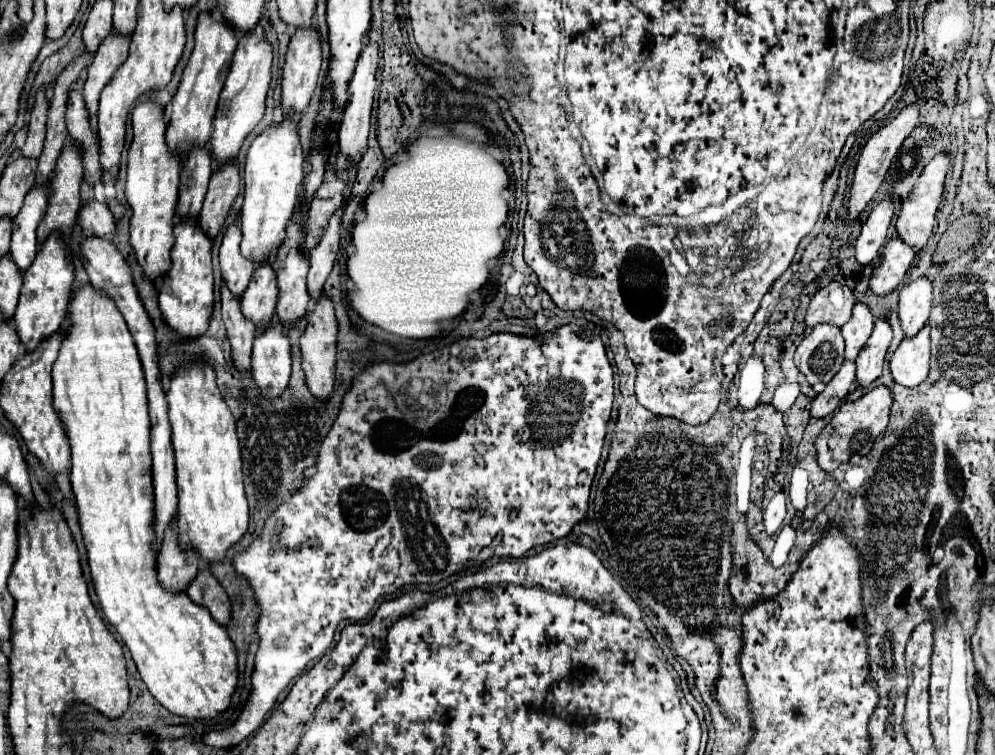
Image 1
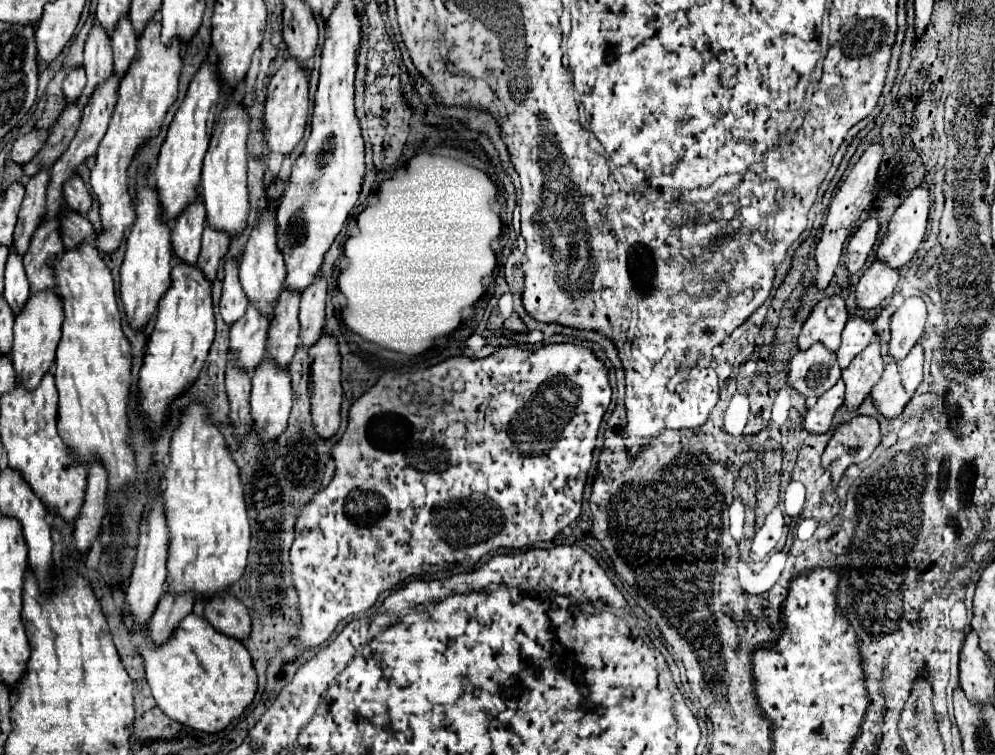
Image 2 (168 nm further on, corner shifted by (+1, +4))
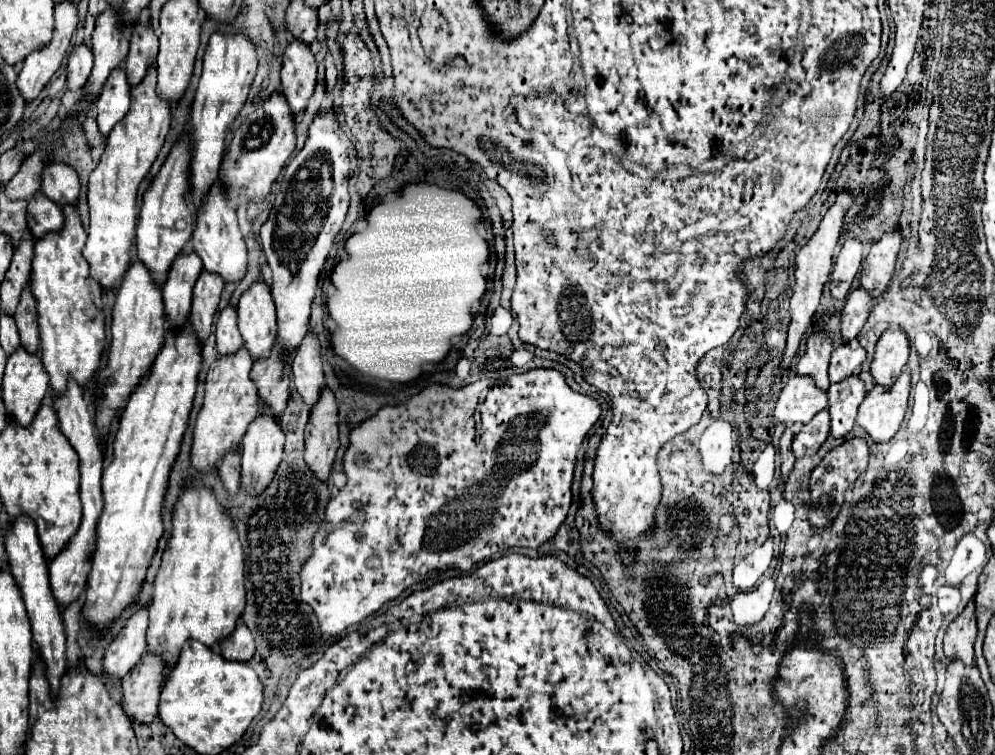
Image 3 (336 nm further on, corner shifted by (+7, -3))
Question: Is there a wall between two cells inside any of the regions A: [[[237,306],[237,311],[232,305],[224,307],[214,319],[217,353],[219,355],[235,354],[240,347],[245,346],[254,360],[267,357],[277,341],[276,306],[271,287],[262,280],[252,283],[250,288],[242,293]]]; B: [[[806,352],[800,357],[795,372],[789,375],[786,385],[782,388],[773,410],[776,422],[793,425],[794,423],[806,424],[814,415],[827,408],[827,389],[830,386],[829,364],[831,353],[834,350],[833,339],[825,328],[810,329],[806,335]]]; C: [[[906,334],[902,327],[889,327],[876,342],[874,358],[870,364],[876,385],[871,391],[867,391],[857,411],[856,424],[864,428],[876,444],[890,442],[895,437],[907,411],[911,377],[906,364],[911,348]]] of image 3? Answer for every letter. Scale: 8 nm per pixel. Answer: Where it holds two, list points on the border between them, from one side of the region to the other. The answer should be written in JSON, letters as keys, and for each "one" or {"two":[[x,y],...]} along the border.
{"A":{"two":[[237,311],[237,326],[243,345]]},"B":{"two":[[797,374],[808,374],[816,385],[826,391]]},"C":{"two":[[905,368],[889,386],[876,385]]}}

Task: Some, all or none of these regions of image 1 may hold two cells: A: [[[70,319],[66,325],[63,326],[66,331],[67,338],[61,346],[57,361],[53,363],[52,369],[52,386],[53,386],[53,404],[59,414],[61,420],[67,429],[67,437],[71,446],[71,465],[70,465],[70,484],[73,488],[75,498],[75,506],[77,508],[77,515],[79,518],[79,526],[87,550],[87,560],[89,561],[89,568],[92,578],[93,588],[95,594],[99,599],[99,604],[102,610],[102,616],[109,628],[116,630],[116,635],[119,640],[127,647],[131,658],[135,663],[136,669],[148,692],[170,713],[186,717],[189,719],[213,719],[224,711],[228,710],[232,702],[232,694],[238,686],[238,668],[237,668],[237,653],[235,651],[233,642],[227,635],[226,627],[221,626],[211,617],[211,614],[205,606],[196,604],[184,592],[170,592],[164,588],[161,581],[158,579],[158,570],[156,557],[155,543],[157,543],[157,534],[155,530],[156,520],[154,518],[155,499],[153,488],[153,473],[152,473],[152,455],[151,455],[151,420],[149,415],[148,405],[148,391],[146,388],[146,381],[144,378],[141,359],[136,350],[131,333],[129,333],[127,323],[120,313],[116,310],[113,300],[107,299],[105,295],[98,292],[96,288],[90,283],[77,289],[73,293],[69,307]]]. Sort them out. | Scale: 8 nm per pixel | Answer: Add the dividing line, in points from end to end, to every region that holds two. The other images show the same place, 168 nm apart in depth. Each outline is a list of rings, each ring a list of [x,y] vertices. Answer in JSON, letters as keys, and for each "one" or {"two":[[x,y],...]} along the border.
{"A":"one"}

